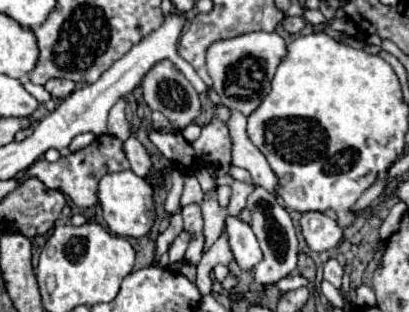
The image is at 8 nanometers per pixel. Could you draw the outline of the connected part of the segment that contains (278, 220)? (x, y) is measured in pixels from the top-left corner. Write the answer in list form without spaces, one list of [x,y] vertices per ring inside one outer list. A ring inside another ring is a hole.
[[[230,166],[230,176],[244,182],[244,184],[252,184],[254,192],[248,196],[248,210],[250,210],[250,226],[260,242],[262,248],[262,260],[256,264],[254,268],[254,278],[260,284],[274,284],[280,278],[286,278],[292,270],[296,270],[296,262],[298,262],[298,238],[296,238],[296,228],[292,224],[292,218],[288,214],[288,210],[278,202],[276,194],[264,190],[262,186],[256,186],[250,178],[250,174],[246,170],[240,170],[236,166]]]

